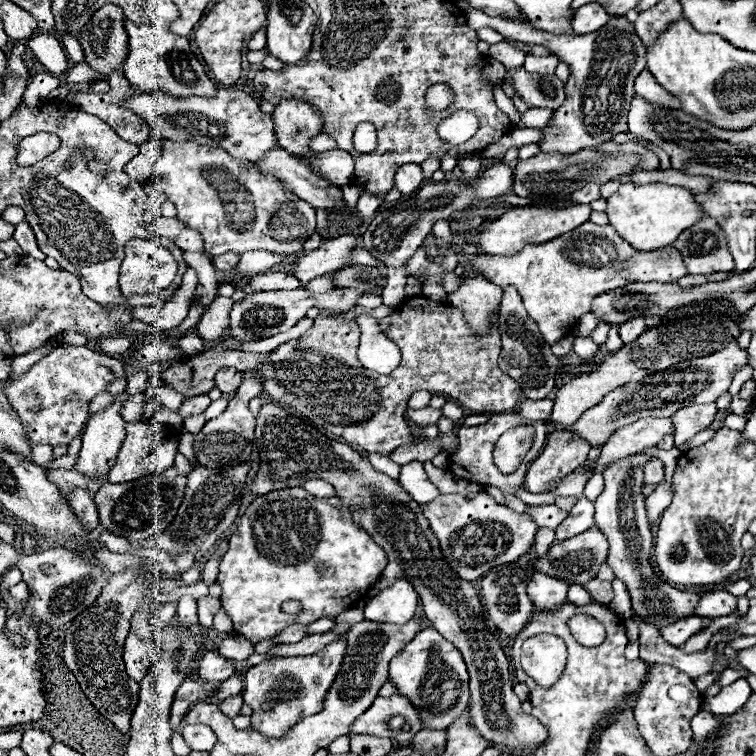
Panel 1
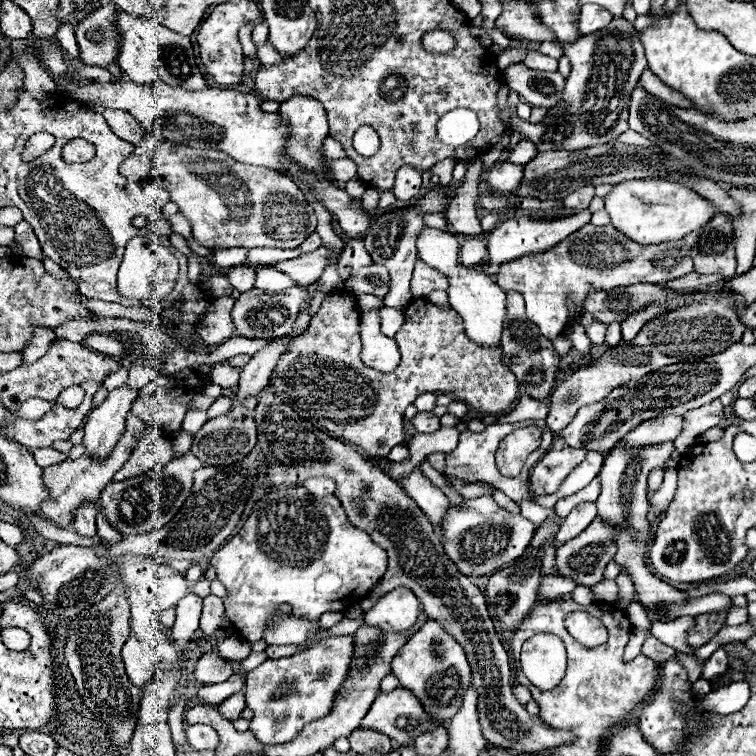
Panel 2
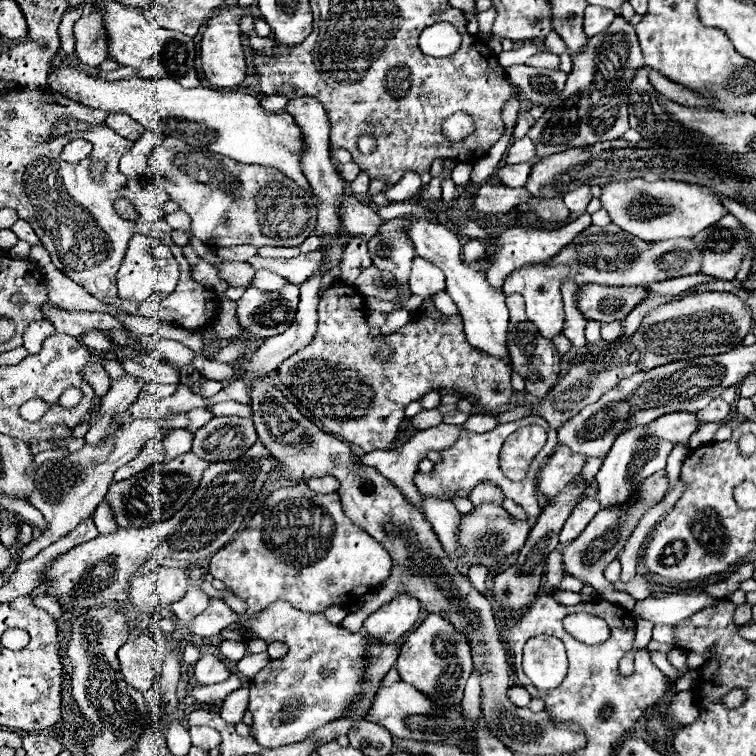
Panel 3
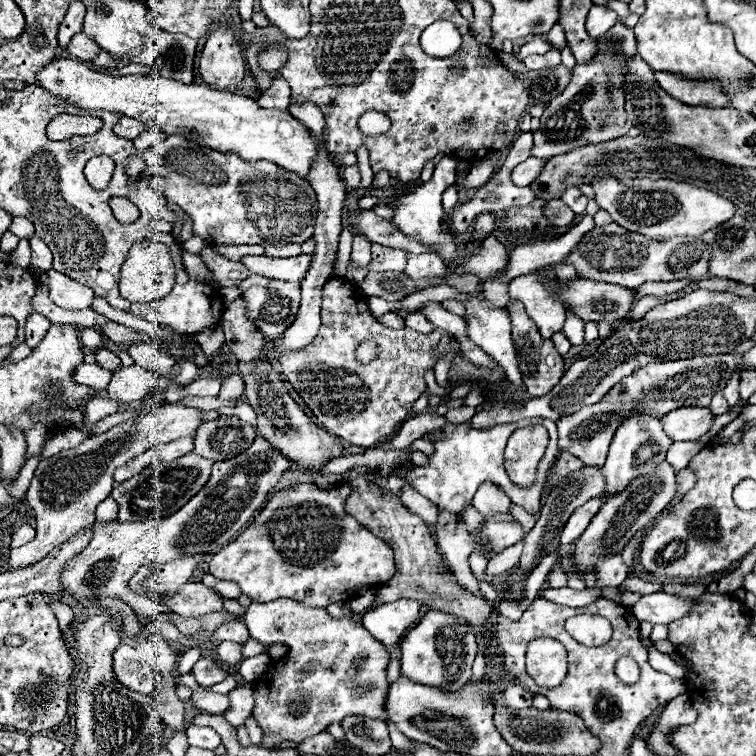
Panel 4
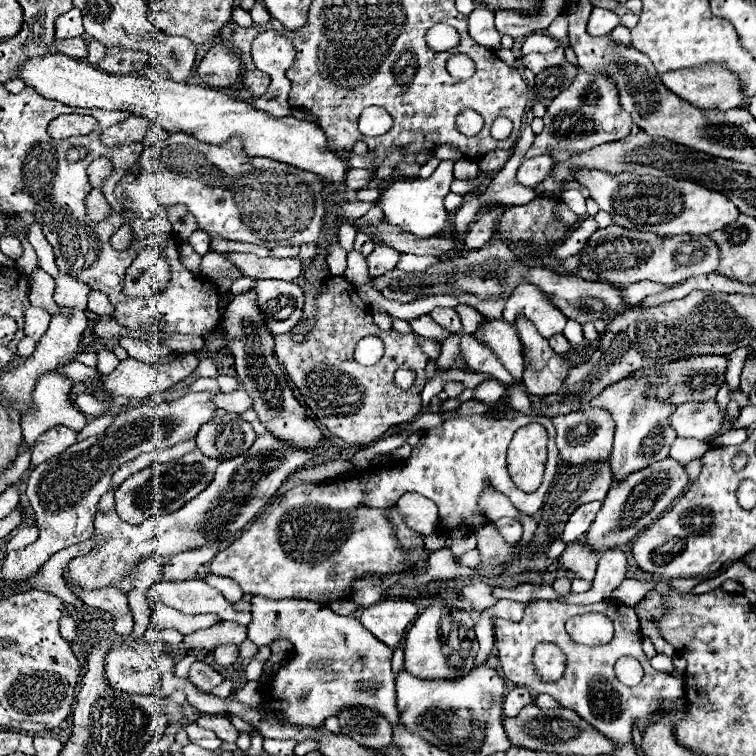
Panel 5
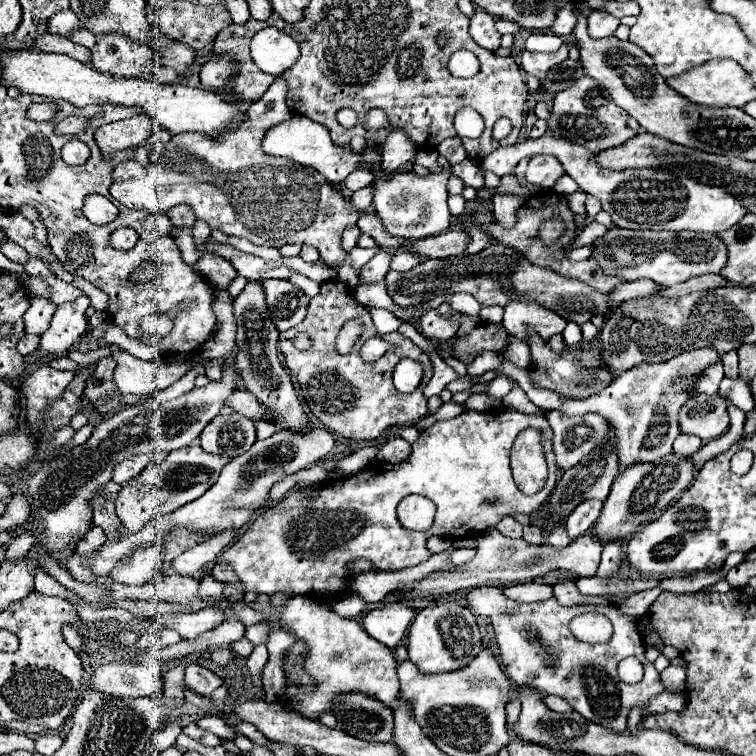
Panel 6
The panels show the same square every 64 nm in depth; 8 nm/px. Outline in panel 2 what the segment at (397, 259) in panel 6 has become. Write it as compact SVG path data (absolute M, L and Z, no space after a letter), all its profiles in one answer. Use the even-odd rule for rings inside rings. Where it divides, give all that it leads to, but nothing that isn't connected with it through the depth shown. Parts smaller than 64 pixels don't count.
M418 260L416 266L414 266L414 276L412 276L412 294L414 294L414 298L428 298L428 294L438 290L438 288L440 290L448 288L446 276L442 272L438 272L436 268L430 268L428 264Z

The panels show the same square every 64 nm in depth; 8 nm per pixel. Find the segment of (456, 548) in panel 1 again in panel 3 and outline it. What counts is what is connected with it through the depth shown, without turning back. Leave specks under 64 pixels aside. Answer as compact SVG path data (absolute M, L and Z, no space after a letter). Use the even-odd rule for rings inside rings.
M484 504L484 506L476 508L472 514L462 516L458 538L460 538L460 544L466 548L464 560L468 564L476 564L478 562L478 564L486 566L486 560L490 560L490 558L502 558L506 554L518 552L524 546L524 540L528 538L530 528L532 526L528 522L514 520L502 506Z

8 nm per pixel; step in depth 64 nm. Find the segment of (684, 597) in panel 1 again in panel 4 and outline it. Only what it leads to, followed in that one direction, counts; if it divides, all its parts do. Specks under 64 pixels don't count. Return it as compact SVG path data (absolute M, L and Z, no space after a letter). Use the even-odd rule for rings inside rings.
M630 412L620 420L620 426L614 436L614 446L610 446L606 464L602 466L602 472L606 476L606 496L612 496L620 492L620 488L626 488L632 478L650 472L658 462L666 460L666 450L674 440L664 432L662 418Z

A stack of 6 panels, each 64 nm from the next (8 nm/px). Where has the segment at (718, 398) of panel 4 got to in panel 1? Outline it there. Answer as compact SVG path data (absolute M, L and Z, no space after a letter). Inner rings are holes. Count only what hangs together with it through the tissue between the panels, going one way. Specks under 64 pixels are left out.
M696 404L672 414L676 426L676 434L674 434L676 446L684 446L698 432L710 428L712 422L716 420L716 414L718 414L716 404Z

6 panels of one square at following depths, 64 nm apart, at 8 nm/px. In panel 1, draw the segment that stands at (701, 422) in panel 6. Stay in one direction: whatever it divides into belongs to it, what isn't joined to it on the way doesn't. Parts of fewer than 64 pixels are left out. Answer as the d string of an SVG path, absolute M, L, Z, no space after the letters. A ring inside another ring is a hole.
M640 418L628 424L628 428L620 428L614 432L608 444L602 446L594 472L604 472L612 460L626 458L648 446L656 446L668 434L674 434L674 422L670 418Z

